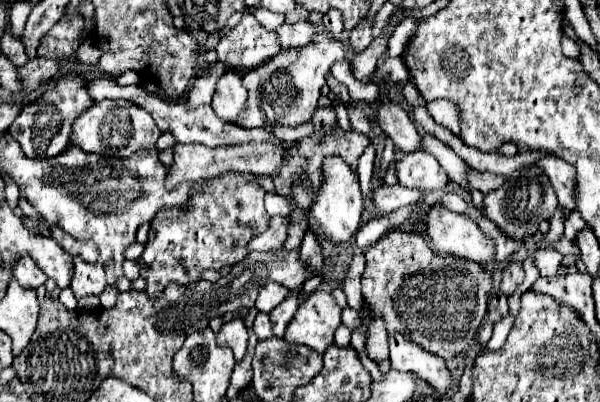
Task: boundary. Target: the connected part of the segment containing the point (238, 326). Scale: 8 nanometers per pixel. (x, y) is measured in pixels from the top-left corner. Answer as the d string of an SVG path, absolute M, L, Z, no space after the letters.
M233 318L225 322L217 334L217 344L231 346L235 352L235 360L241 360L247 350L247 328L241 318Z

